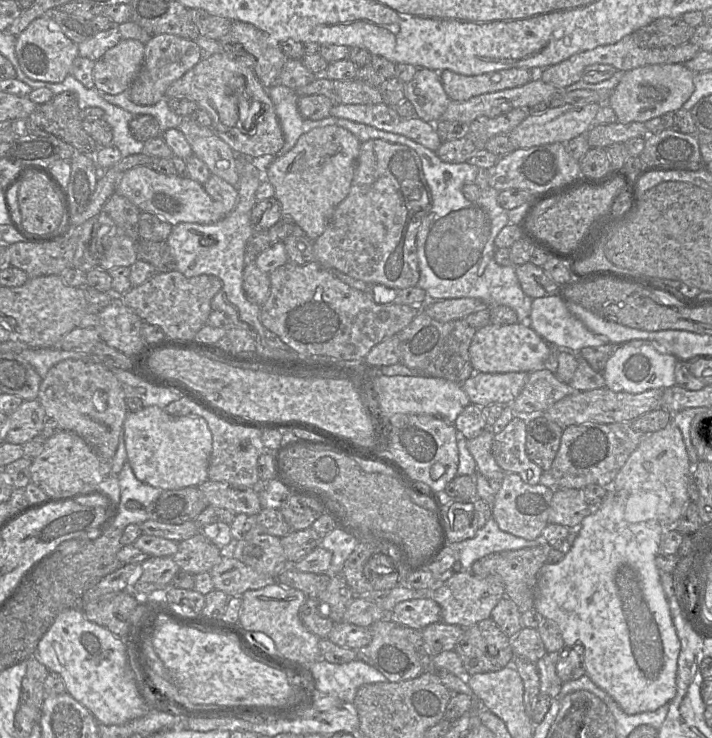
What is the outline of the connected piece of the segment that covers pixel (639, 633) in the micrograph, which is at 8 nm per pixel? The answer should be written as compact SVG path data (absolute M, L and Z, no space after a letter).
M611 486L604 488L607 489L607 496L604 502L598 508L593 508L591 513L583 519L579 526L578 535L570 550L558 563L546 562L541 568L537 582L535 609L543 618L551 619L557 623L565 645L579 648L583 658L585 674L595 685L607 692L626 714L634 715L652 712L663 705L669 704L676 695L677 661L680 653L680 641L672 621L669 603L661 584L660 570L655 563L665 529L656 520L639 523L628 522L624 517L628 493L626 491L612 491Z

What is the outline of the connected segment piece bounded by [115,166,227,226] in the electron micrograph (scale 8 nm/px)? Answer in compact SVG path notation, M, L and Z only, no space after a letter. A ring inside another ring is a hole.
M137 166L127 170L115 192L128 199L141 212L153 213L172 226L183 222L213 224L227 215L223 206L208 195L202 184L189 177L158 173L150 166Z

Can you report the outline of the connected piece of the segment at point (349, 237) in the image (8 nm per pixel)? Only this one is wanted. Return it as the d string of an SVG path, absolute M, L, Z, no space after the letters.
M374 139L361 143L359 157L351 188L347 197L335 208L324 232L313 241L314 260L327 269L337 269L350 277L367 284L381 284L394 289L405 289L416 286L419 281L419 258L417 252L417 234L421 221L431 207L431 191L425 179L419 155L403 144L389 143Z

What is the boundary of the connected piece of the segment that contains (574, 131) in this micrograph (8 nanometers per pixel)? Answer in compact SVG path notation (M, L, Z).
M564 104L556 108L548 108L540 115L529 114L518 126L516 126L508 136L515 148L530 148L551 143L567 143L580 134L586 134L594 125L595 116L601 104L586 104L574 106Z

